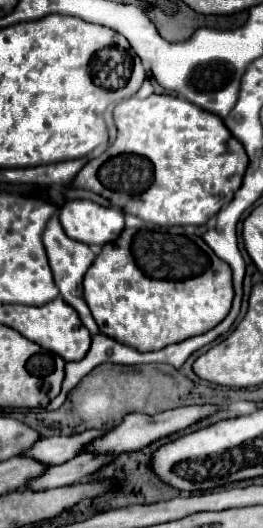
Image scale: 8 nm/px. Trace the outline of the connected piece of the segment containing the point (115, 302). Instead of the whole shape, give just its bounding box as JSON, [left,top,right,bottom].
[83,228,233,352]

